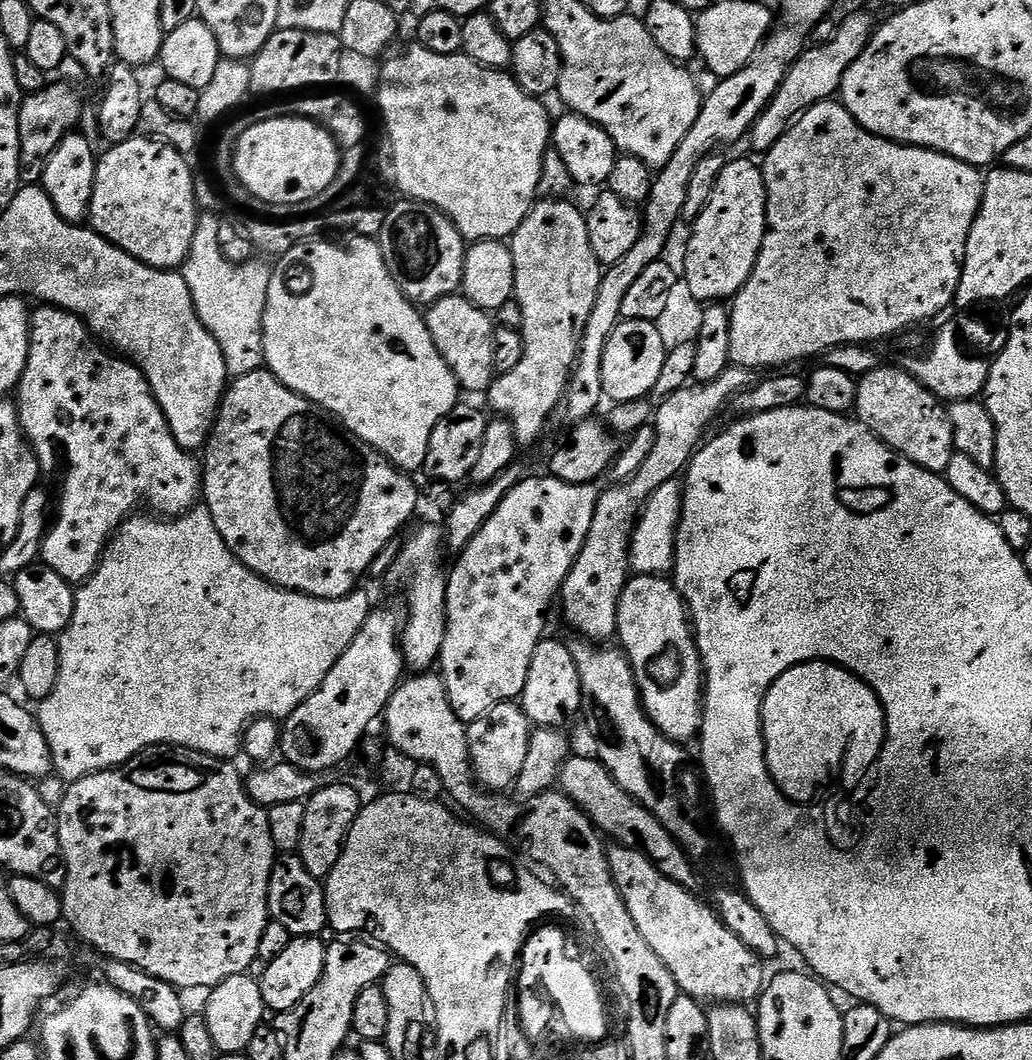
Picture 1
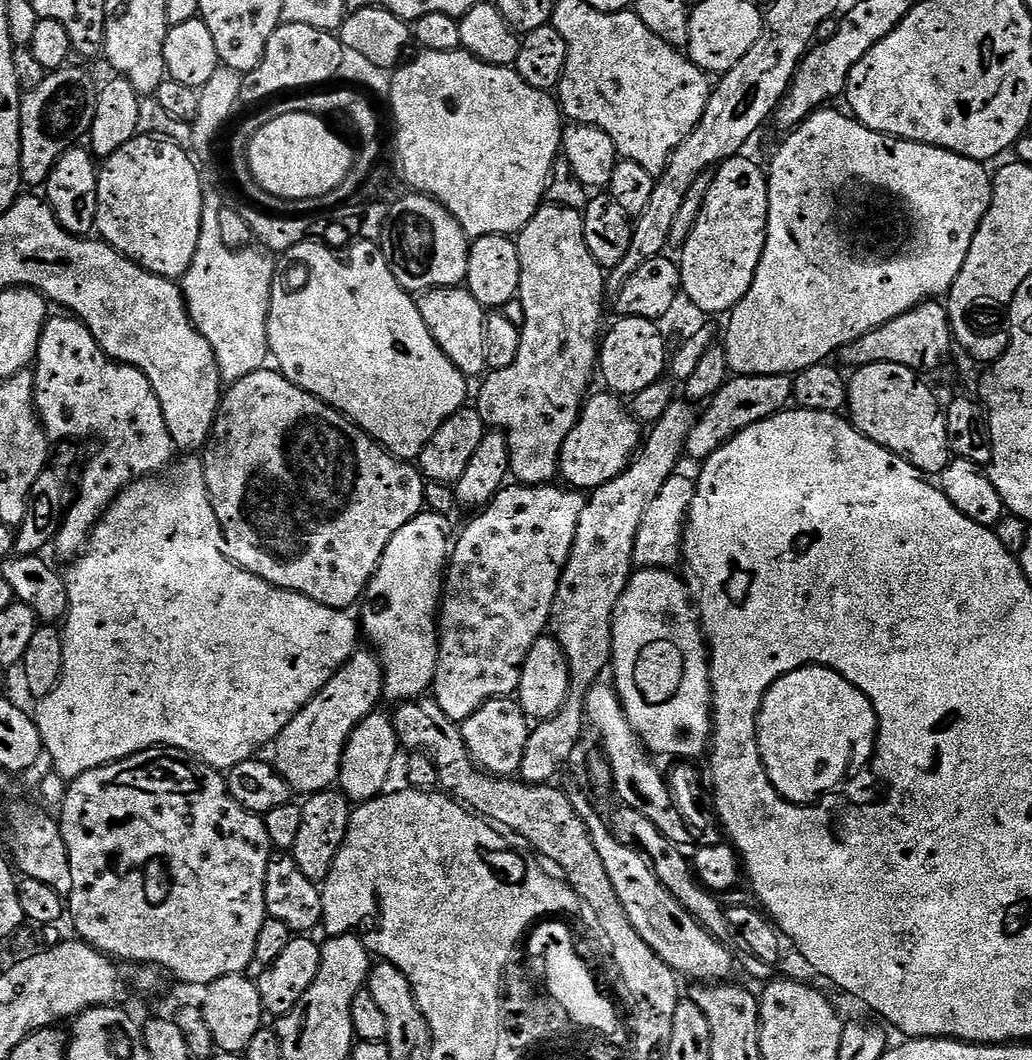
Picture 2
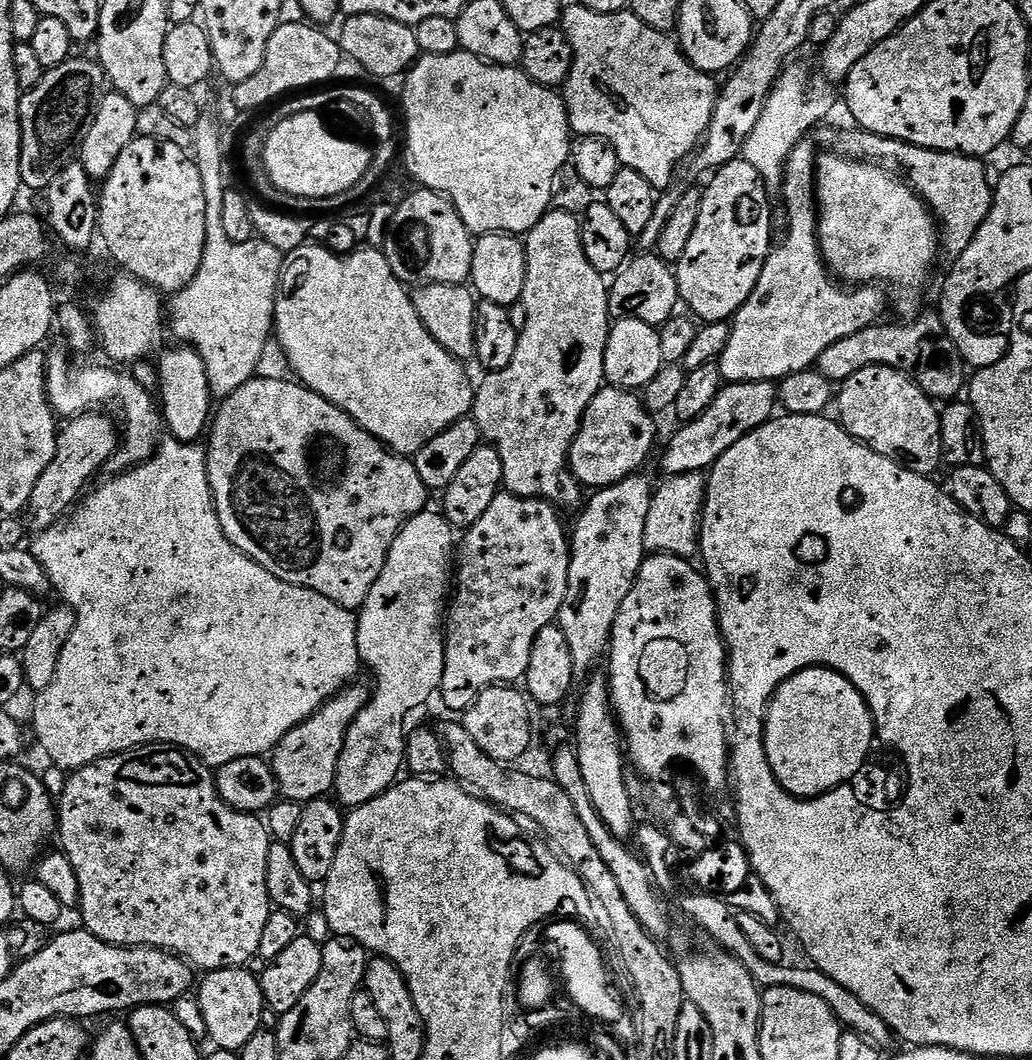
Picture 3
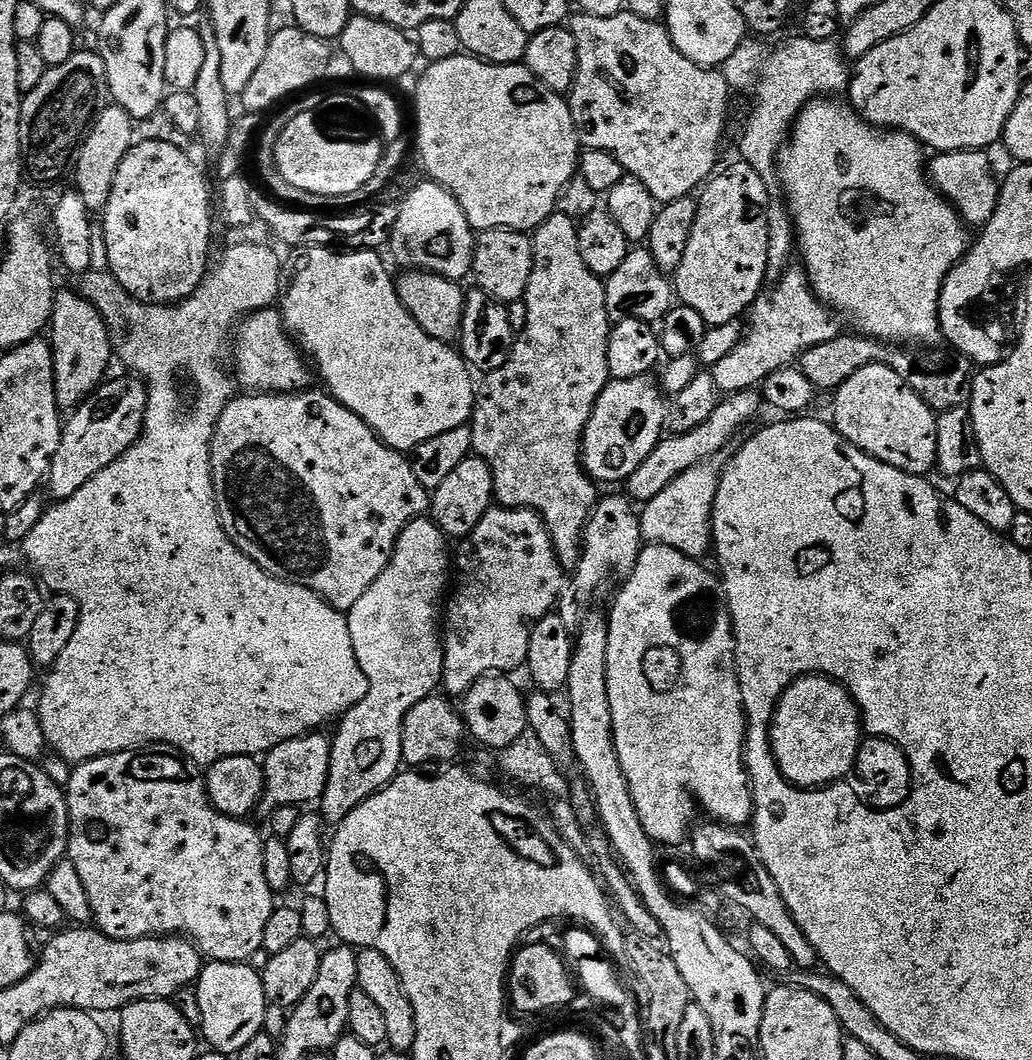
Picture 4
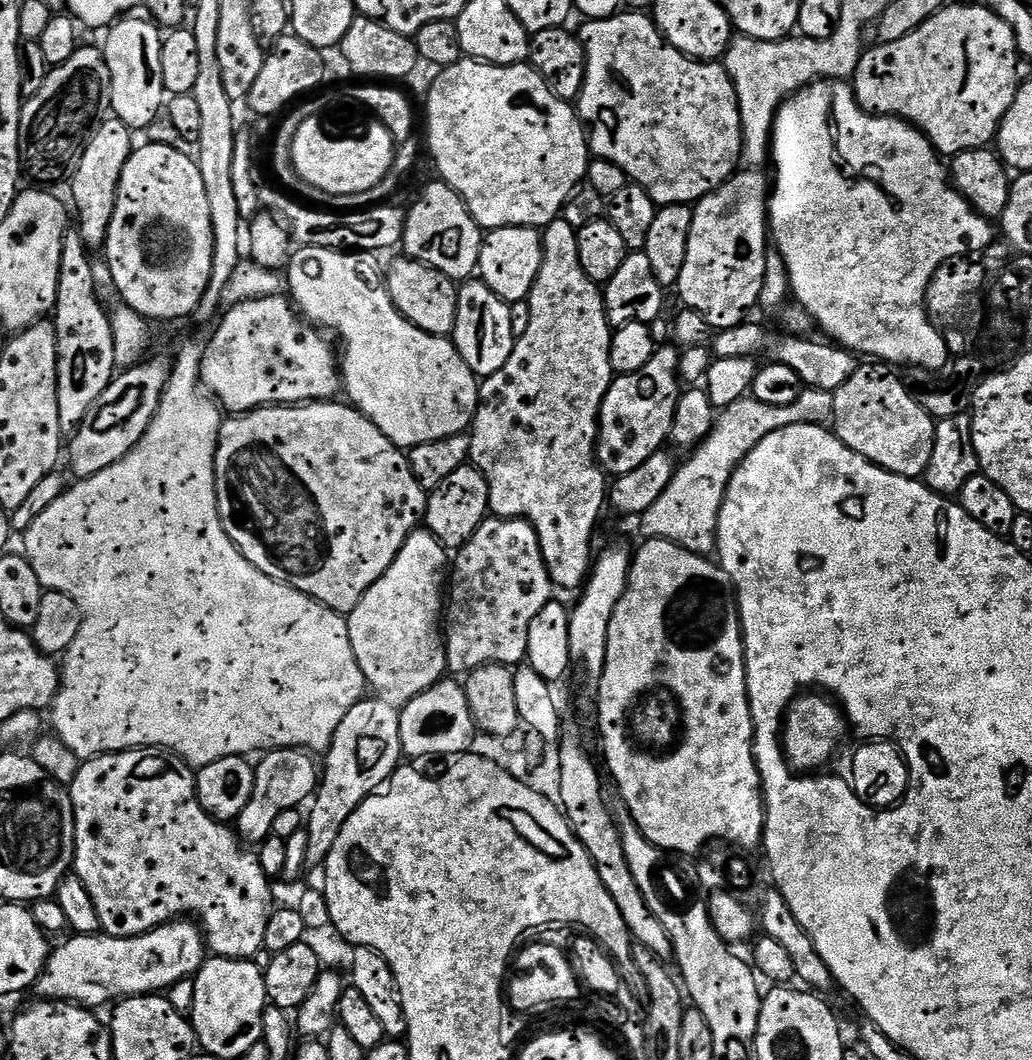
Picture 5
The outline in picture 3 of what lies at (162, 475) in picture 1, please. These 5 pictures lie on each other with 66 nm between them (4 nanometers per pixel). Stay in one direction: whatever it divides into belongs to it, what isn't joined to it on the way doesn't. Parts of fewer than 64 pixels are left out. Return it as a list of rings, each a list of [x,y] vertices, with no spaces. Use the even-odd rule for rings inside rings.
[[[67,351],[64,352],[47,353],[48,401],[52,404],[53,412],[60,418],[71,418],[93,410],[107,409],[107,404],[117,408],[121,416],[119,419],[122,421],[122,439],[116,453],[108,460],[107,471],[119,474],[135,468],[137,464],[147,462],[162,439],[162,412],[153,393],[142,387],[127,371],[117,370],[115,367],[79,368],[78,365],[72,364],[73,357]]]

